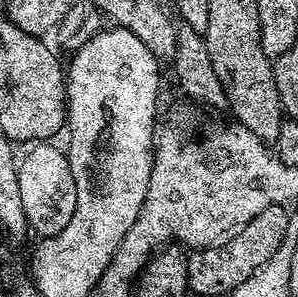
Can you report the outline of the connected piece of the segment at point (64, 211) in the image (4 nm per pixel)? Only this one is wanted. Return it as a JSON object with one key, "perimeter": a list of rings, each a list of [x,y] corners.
{"perimeter":[[[35,144],[27,155],[22,155],[18,163],[19,191],[23,214],[27,217],[28,227],[39,233],[40,239],[52,238],[73,220],[73,208],[77,208],[77,184],[73,184],[73,172],[66,153],[55,144]]]}

